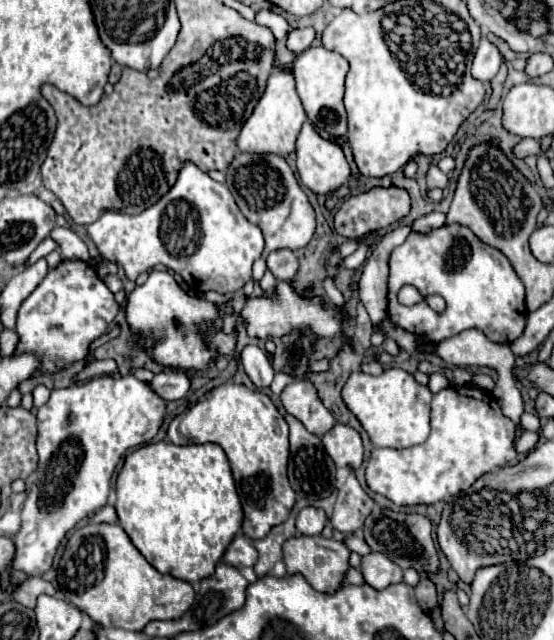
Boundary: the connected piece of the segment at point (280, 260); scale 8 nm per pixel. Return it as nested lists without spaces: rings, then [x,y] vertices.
[[[290,250],[270,252],[266,258],[266,264],[268,264],[268,270],[274,274],[274,278],[280,282],[290,282],[298,270],[296,254]]]

